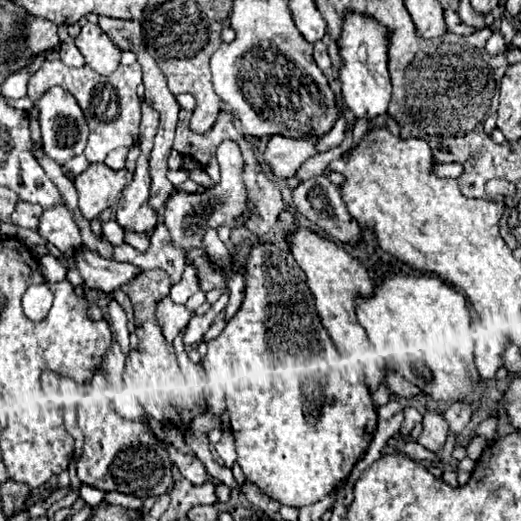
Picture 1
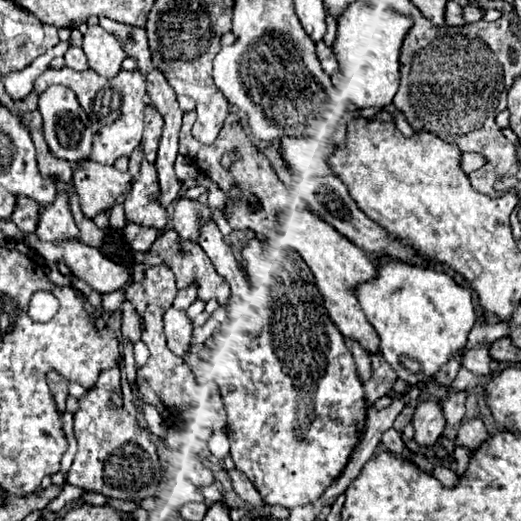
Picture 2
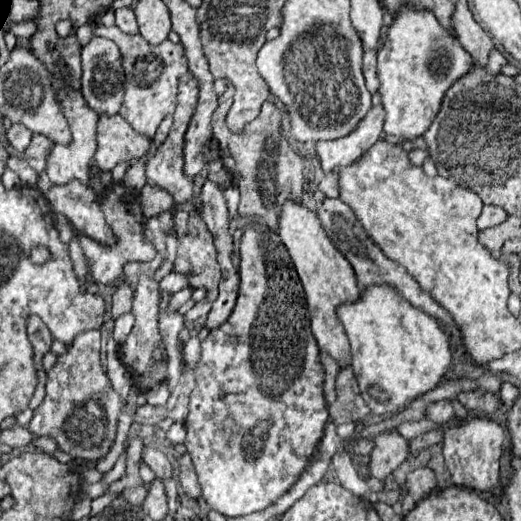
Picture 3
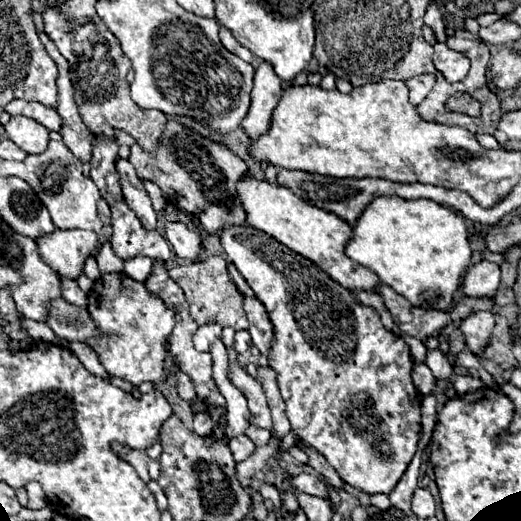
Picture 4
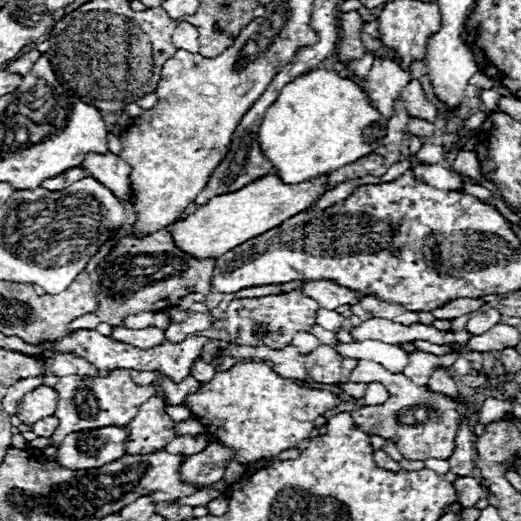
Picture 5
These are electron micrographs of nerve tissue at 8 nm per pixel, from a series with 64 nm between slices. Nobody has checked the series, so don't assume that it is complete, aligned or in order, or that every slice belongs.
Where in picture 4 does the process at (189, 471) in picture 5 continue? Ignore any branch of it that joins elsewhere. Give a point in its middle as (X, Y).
(65, 320)

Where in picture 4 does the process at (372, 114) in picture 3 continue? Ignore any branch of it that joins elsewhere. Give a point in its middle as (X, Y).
(268, 87)

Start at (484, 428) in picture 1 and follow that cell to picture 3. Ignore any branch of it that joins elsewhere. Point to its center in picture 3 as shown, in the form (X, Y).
(422, 482)

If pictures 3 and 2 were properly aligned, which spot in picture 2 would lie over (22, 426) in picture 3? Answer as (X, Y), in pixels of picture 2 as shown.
(64, 479)

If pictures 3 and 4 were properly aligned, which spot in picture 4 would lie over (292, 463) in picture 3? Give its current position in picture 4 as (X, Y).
(407, 403)

